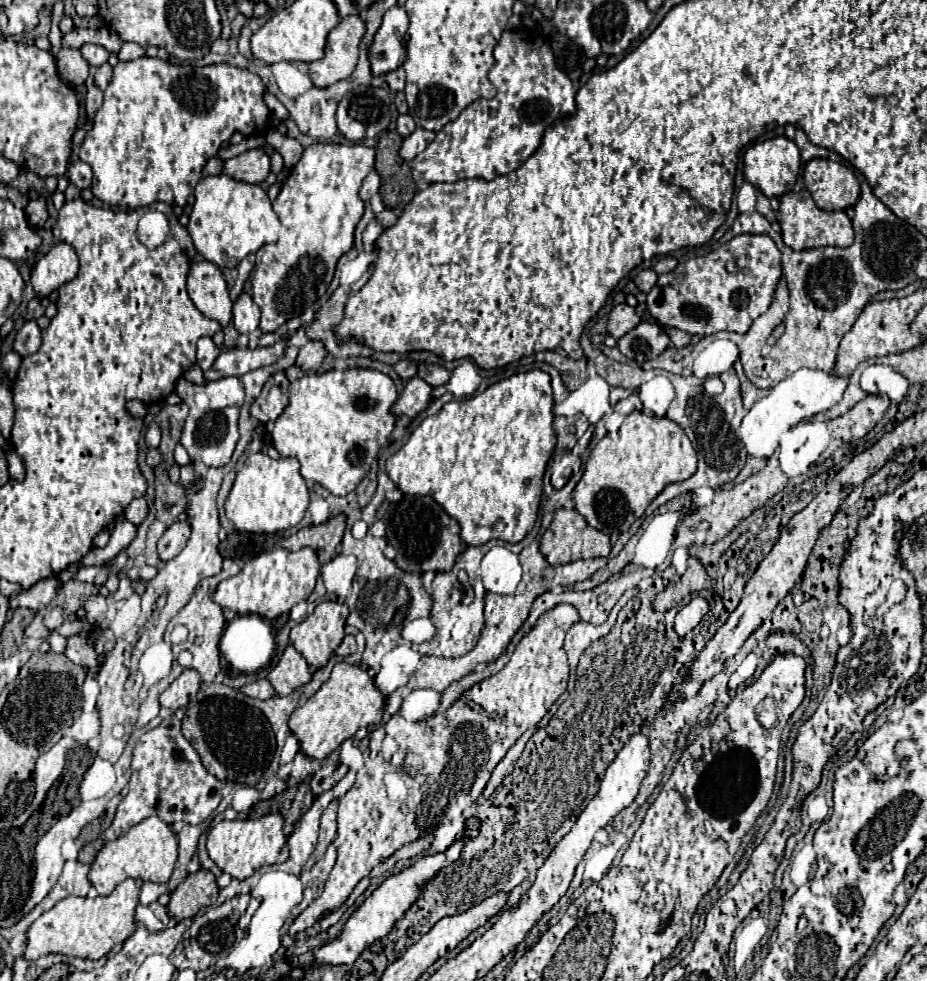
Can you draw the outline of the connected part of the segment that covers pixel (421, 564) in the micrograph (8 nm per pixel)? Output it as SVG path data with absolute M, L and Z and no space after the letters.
M404 496L400 502L392 504L388 510L386 510L386 540L388 544L396 550L396 566L404 572L410 572L410 574L424 574L428 570L432 572L448 572L454 562L456 562L456 556L460 554L460 526L456 520L452 520L430 496Z

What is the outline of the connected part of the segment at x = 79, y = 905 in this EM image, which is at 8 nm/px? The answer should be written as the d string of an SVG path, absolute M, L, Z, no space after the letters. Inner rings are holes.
M128 878L116 886L110 896L96 898L64 898L52 910L44 912L26 932L24 960L38 960L46 954L64 954L86 960L104 958L114 946L122 944L134 930L134 910L138 906L138 884Z

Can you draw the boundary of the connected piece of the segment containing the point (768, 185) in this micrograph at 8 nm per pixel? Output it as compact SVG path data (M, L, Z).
M778 136L760 144L754 144L744 154L744 176L746 182L750 182L754 188L758 188L768 198L778 198L782 194L788 194L798 178L800 172L800 152L792 140L786 136Z

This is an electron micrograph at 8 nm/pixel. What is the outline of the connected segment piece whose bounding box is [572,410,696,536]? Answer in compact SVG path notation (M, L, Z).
M642 412L626 416L616 436L606 434L584 466L572 498L584 520L612 536L624 534L638 520L648 504L672 482L682 482L696 472L696 450L684 430L668 418L654 418Z

